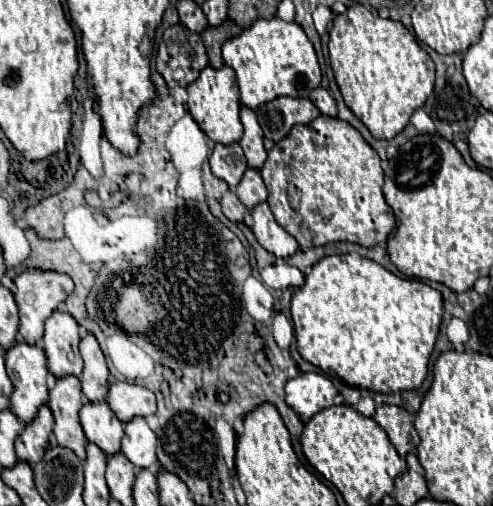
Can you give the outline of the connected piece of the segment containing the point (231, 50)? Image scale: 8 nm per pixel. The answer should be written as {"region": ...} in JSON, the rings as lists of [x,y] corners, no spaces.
{"region":[[[280,17],[256,19],[242,31],[242,35],[236,35],[222,45],[222,57],[224,63],[236,71],[240,103],[250,109],[256,109],[280,95],[308,97],[322,79],[316,51],[304,29],[298,23],[286,23]]]}

